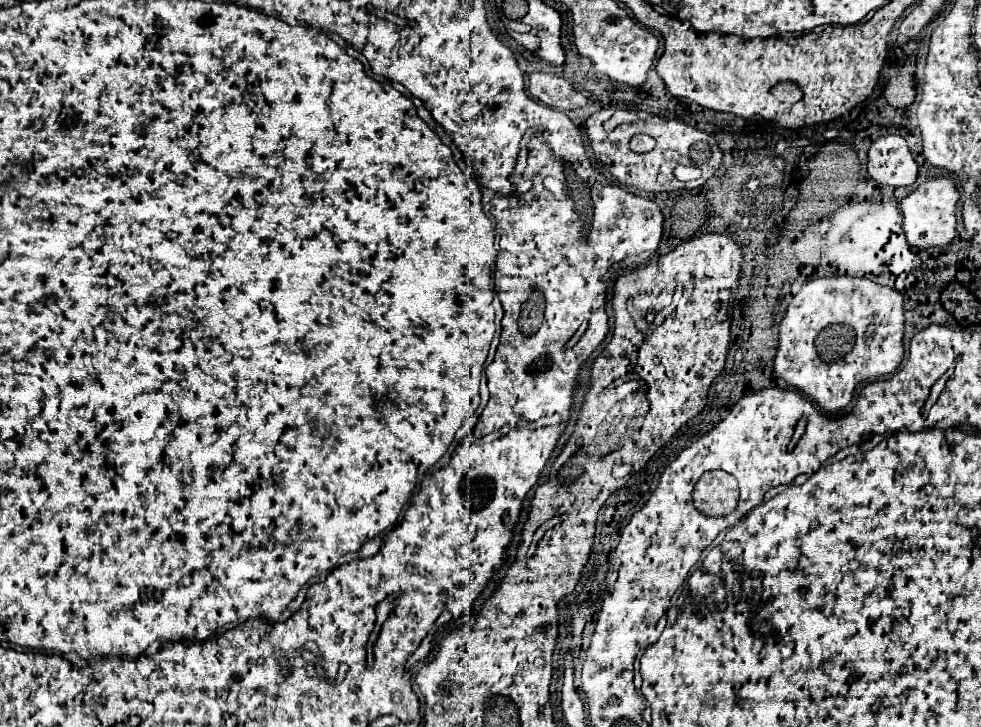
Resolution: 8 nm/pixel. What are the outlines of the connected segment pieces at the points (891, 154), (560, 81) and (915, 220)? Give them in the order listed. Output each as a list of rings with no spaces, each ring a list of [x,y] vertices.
[[[887,135],[877,139],[869,149],[869,175],[891,187],[907,187],[917,179],[919,167],[907,147],[907,141],[899,135]]]
[[[531,73],[529,93],[533,99],[559,111],[571,111],[585,105],[585,95],[573,89],[571,83],[567,83],[563,77],[557,77],[557,75]]]
[[[947,177],[941,179],[929,179],[925,183],[921,183],[911,195],[907,195],[901,203],[901,211],[903,211],[903,229],[907,233],[907,239],[911,245],[917,247],[947,247],[949,243],[953,243],[953,239],[957,237],[955,233],[955,223],[957,223],[957,201],[959,201],[959,191],[955,189],[953,181]]]

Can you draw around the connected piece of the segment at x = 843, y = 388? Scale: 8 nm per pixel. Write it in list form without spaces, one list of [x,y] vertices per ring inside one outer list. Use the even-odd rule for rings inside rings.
[[[827,277],[813,279],[791,299],[787,313],[779,325],[779,347],[775,357],[775,375],[819,403],[825,411],[841,411],[853,399],[859,383],[893,373],[903,361],[903,295],[891,287],[859,281],[827,281]]]

